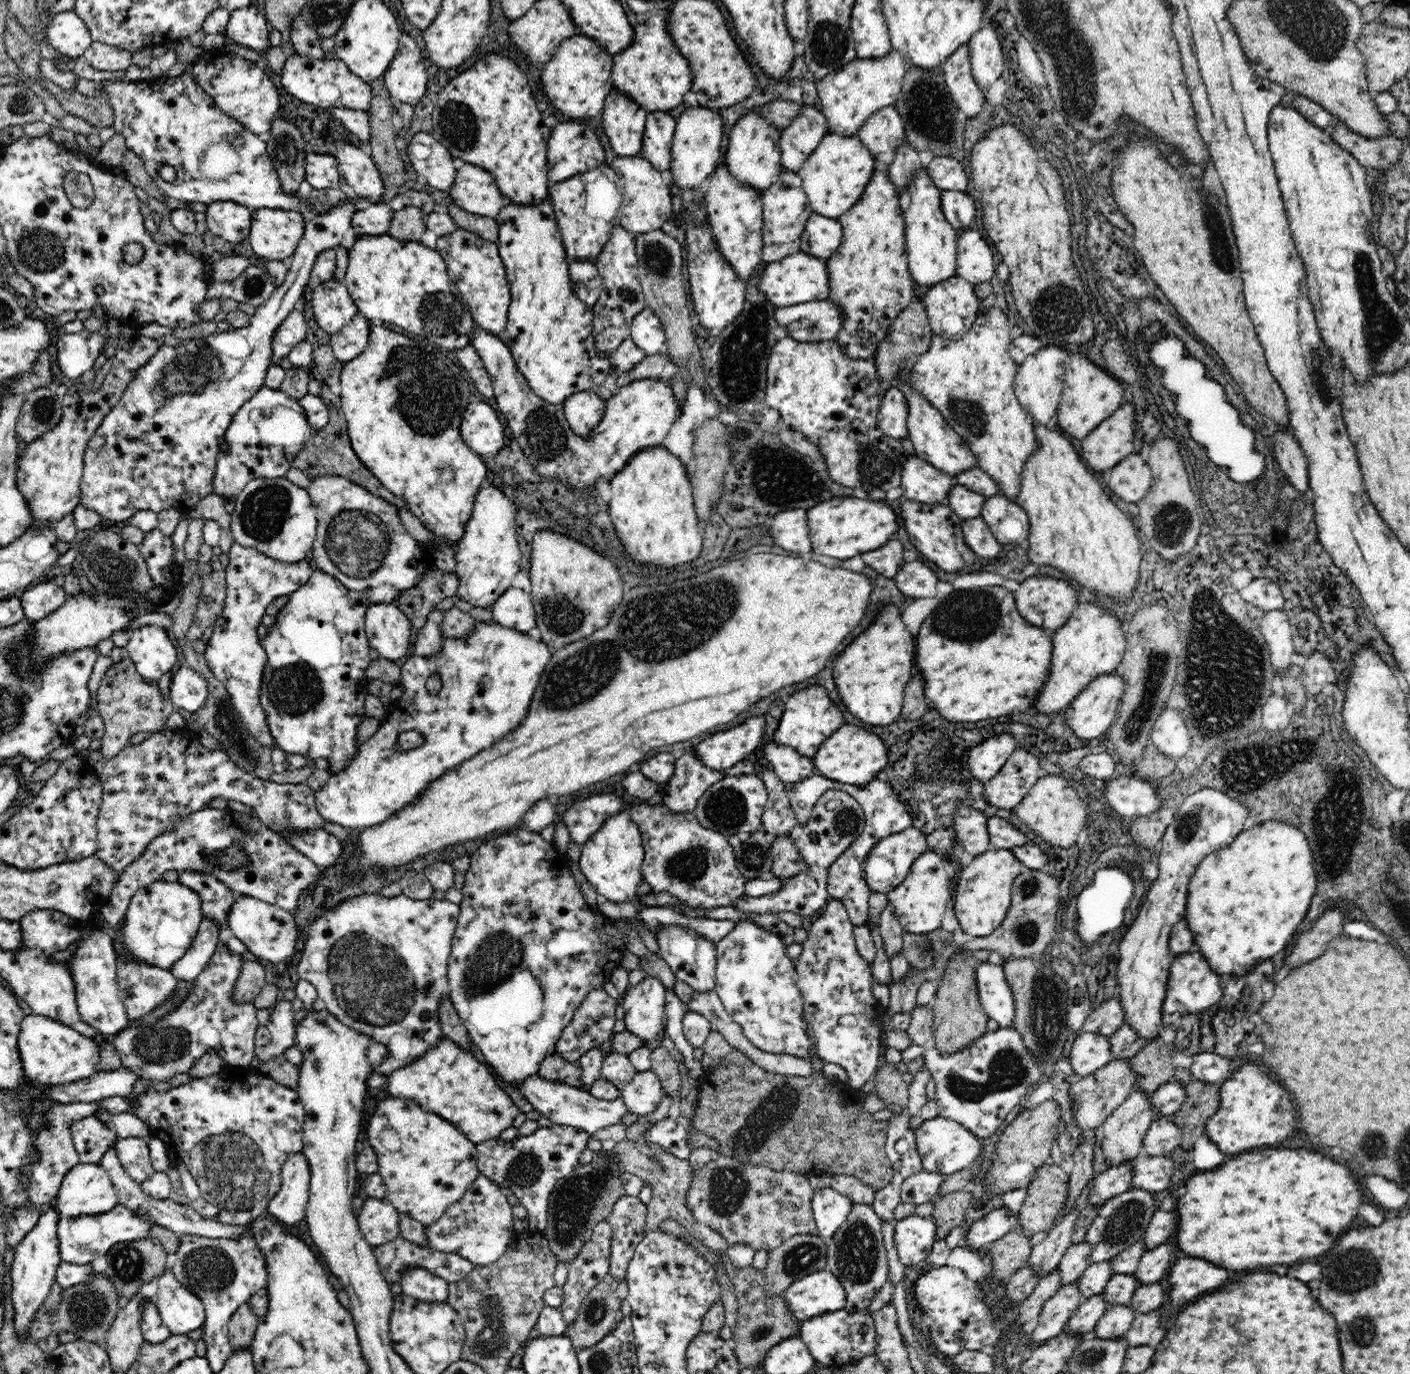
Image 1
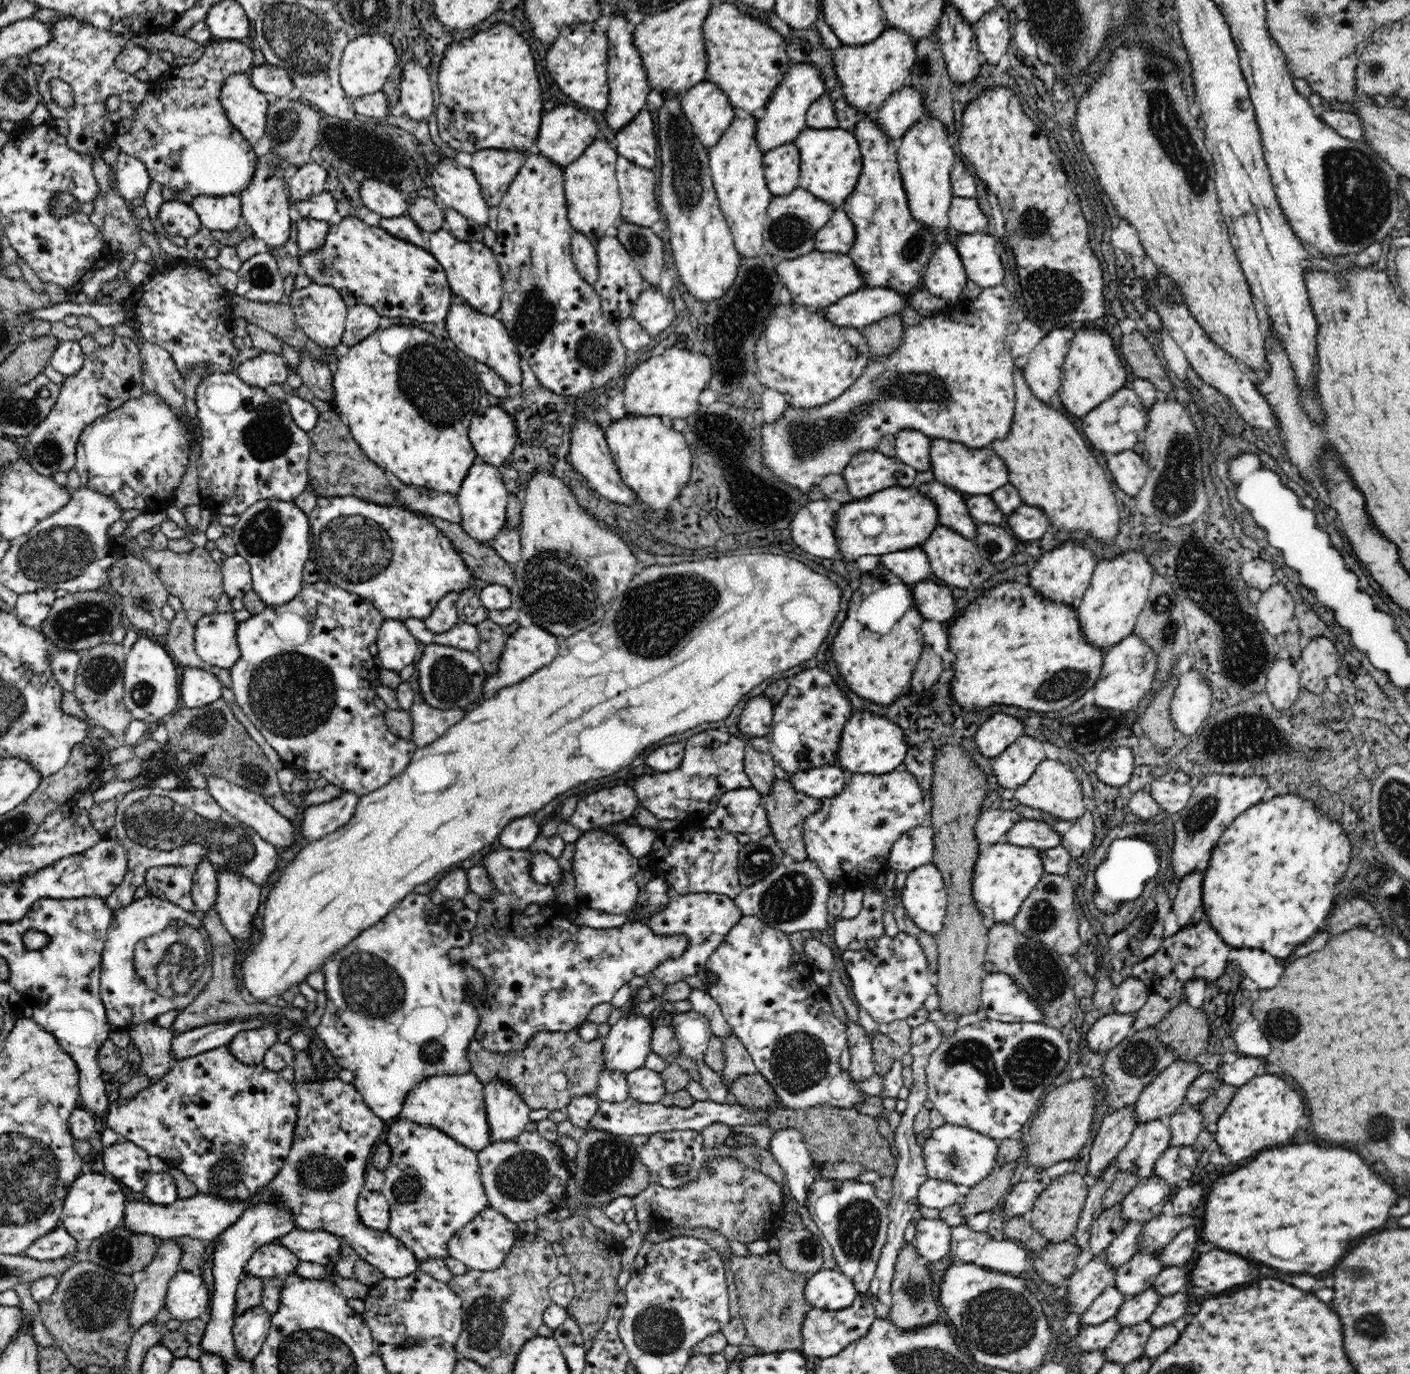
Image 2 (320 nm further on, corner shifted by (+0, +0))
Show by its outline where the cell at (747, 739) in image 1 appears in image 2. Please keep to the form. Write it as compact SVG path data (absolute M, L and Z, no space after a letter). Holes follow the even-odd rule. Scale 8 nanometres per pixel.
M763 695L746 702L740 721L733 728L740 736L765 737L773 731L773 714L775 705Z

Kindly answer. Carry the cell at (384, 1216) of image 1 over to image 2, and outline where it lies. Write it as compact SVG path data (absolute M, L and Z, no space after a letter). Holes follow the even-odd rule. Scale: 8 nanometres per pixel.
M364 1188L357 1200L359 1219L368 1228L386 1231L390 1222L390 1208L381 1192Z

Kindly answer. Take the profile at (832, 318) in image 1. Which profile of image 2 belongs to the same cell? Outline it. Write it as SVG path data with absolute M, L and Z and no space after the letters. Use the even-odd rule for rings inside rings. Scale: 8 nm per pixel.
M864 286L822 311L826 319L836 326L860 329L898 314L907 299L908 296L891 288Z

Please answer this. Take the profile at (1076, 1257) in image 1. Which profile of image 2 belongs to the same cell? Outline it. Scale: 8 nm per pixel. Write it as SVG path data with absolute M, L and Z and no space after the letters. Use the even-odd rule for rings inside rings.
M1120 1203L1103 1210L1091 1226L1089 1245L1090 1252L1094 1254L1094 1257L1104 1253L1115 1234L1122 1230L1124 1224L1126 1224L1126 1220L1123 1217Z

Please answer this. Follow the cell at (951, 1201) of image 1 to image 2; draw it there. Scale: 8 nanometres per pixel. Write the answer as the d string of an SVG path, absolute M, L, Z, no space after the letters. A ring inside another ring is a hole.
M1014 1163L998 1164L991 1174L970 1189L970 1194L960 1201L962 1214L966 1217L994 1212L1000 1199L1010 1188L1015 1173Z

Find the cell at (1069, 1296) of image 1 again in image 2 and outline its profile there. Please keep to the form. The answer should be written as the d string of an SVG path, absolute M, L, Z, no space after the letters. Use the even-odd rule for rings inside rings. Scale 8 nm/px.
M1103 1254L1092 1258L1086 1266L1074 1272L1067 1288L1066 1302L1069 1312L1082 1314L1095 1298L1098 1298L1105 1288L1114 1285L1117 1270L1110 1267Z

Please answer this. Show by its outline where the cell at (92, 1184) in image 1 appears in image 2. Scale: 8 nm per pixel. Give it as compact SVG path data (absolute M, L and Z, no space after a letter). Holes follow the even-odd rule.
M85 1171L80 1178L70 1185L63 1204L62 1226L77 1241L94 1240L104 1233L121 1226L125 1217L127 1201L122 1192L123 1185L116 1180L106 1178L101 1173Z

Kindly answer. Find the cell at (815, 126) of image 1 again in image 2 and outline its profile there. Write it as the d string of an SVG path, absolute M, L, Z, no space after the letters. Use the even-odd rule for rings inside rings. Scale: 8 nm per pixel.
M783 144L765 152L763 172L774 197L788 196L799 188L800 153L796 144Z

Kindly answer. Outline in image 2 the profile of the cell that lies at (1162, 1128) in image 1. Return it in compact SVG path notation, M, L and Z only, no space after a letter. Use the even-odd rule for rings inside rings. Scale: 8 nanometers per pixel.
M1184 1104L1176 1113L1167 1117L1172 1131L1173 1146L1192 1146L1204 1131L1203 1114L1198 1105Z

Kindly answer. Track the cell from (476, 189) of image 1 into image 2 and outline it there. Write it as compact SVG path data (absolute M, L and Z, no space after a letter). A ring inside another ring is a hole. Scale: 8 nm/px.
M484 148L473 154L472 171L488 205L500 205L528 155L511 148Z

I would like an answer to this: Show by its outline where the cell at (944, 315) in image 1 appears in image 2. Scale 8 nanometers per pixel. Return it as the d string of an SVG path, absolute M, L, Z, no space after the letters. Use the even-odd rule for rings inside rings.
M954 242L938 245L925 266L923 276L925 287L932 294L951 304L957 300L968 277Z

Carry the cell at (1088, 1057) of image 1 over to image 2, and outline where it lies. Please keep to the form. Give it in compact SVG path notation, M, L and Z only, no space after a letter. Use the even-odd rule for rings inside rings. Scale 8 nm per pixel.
M1112 1014L1100 1017L1086 1034L1086 1040L1092 1050L1109 1051L1133 1032L1135 1015Z

